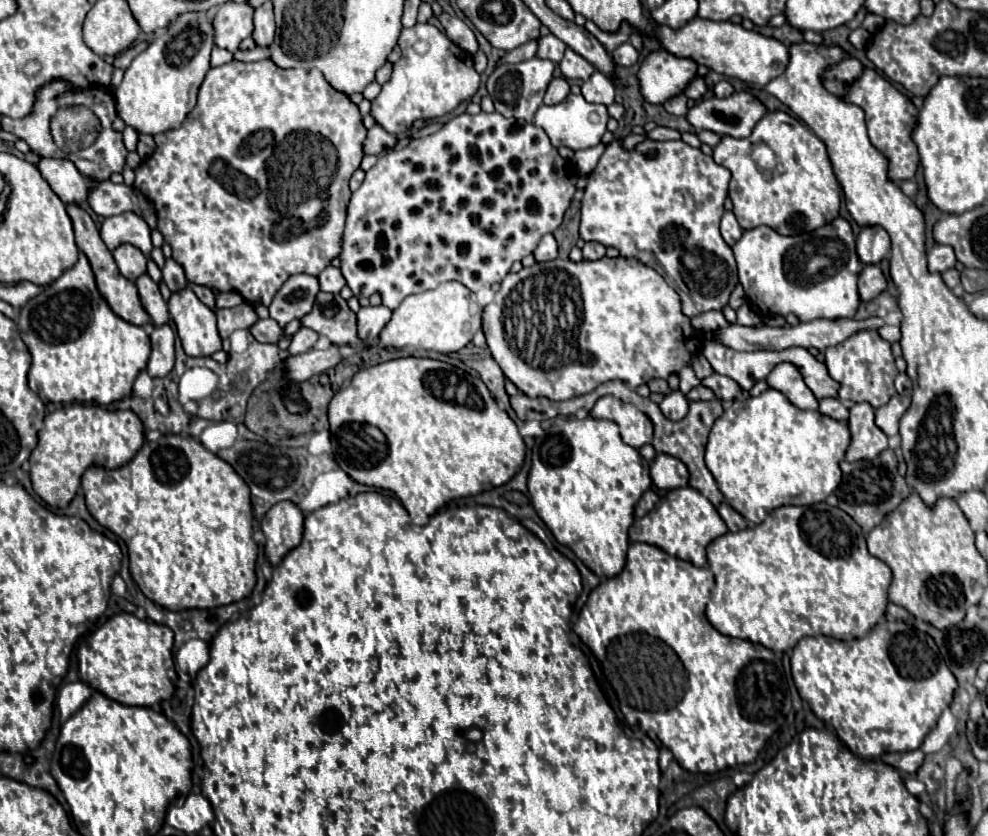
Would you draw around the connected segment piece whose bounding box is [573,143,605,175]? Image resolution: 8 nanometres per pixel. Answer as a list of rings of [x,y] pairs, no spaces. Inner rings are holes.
[[[599,143],[591,149],[583,149],[583,151],[575,151],[575,157],[573,157],[573,163],[577,165],[579,173],[581,175],[589,175],[595,167],[597,167],[597,161],[599,157],[603,155],[605,151],[605,143]]]

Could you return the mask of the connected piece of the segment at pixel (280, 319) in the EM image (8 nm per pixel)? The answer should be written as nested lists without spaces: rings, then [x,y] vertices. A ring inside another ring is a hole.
[[[295,275],[285,281],[285,285],[275,295],[273,303],[269,305],[269,315],[281,327],[293,319],[303,317],[303,313],[311,311],[315,303],[315,293],[319,293],[317,277],[311,275]]]

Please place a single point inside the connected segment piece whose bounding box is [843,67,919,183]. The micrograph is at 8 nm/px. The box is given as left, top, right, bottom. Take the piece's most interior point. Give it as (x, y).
(891, 117)

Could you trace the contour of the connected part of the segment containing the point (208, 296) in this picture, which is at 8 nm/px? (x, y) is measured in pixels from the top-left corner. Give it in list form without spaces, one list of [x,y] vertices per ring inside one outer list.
[[[191,285],[191,289],[193,289],[193,293],[195,293],[207,307],[215,309],[215,295],[213,295],[213,291],[211,291],[209,287],[203,287],[203,285]]]

